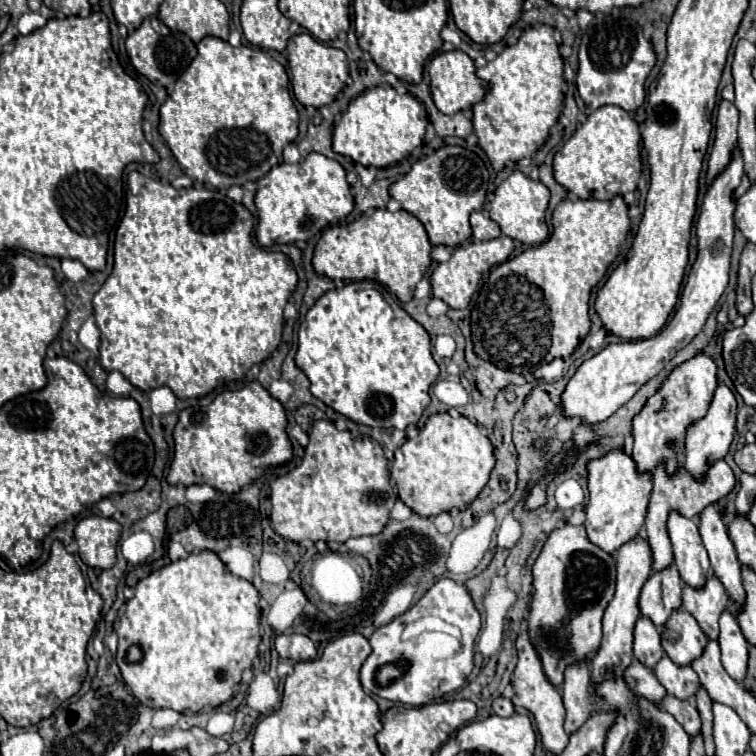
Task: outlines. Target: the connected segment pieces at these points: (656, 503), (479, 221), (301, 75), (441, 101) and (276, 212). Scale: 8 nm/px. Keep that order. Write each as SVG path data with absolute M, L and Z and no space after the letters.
M722 460L716 462L716 466L712 466L712 470L708 470L708 482L692 482L692 478L688 478L688 474L684 474L680 470L680 474L676 474L676 478L664 478L664 474L660 474L660 470L656 470L656 478L654 478L654 490L650 496L650 504L648 504L648 514L646 514L646 542L652 550L652 572L662 572L664 568L672 566L672 552L670 552L670 538L666 532L666 520L670 512L678 512L684 518L690 520L698 520L700 512L726 498L736 486L736 478L732 468Z
M474 212L470 216L470 224L472 224L476 240L492 240L502 234L500 226L494 220L490 220L484 212Z
M302 32L302 34L296 34L288 40L286 52L288 52L288 66L292 72L292 90L294 90L294 96L300 104L314 106L314 108L326 106L346 86L348 58L342 50L332 48L332 46L312 38L310 34Z
M462 50L452 52L438 52L430 60L430 90L432 98L436 102L436 108L442 114L456 114L460 110L472 108L476 102L480 102L488 90L488 84L476 76L476 66L468 54Z
M318 152L308 154L300 164L282 162L274 166L264 178L258 180L254 202L258 208L256 240L260 246L310 240L328 226L346 220L354 208L350 184L346 182L346 170L338 160L326 158Z

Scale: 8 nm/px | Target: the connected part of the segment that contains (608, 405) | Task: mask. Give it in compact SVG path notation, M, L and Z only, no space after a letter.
M736 150L736 156L732 158L732 162L728 164L728 170L724 170L724 174L720 174L720 178L716 178L716 182L712 182L712 190L708 190L706 192L706 196L704 196L704 202L702 202L702 208L700 208L700 216L698 216L698 222L696 222L696 236L698 236L698 258L696 258L696 262L692 264L692 268L690 268L690 274L688 274L688 280L686 280L686 286L684 286L684 290L682 290L682 296L680 296L680 306L676 308L676 312L674 312L674 316L672 316L672 320L666 324L666 328L662 328L656 336L652 336L652 338L648 338L648 340L638 340L638 342L618 342L618 344L608 344L604 350L600 350L596 356L592 356L590 360L586 360L586 362L582 362L582 366L576 370L576 374L570 378L570 382L568 382L568 386L566 386L566 390L564 390L564 394L562 394L562 406L564 406L564 414L568 416L568 418L588 418L588 422L596 422L596 424L600 424L600 422L604 422L606 418L610 418L622 404L626 404L650 378L654 378L672 358L674 358L674 354L678 352L678 350L682 350L700 330L702 330L702 326L704 326L704 322L706 322L706 318L708 318L708 314L712 312L712 308L716 306L716 302L720 300L720 296L722 296L722 292L726 290L726 286L728 286L728 270L730 270L730 254L732 254L732 240L734 240L734 190L740 186L742 177L744 174L744 163L742 160L742 156L738 156L738 150Z

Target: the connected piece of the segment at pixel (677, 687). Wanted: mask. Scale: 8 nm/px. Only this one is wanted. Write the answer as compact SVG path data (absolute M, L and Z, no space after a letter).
M664 656L656 664L654 674L660 680L660 684L666 688L666 692L676 696L678 700L694 700L700 688L698 674L690 666L688 670L680 670L680 666L676 666L668 656Z

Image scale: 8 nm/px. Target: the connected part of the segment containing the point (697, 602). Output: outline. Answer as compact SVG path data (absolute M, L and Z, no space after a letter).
M708 578L704 590L692 590L684 586L682 608L696 618L708 640L718 640L718 620L724 610L728 610L728 598L724 598L724 586L716 578Z

